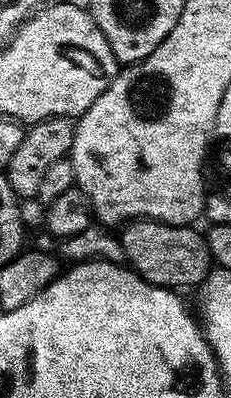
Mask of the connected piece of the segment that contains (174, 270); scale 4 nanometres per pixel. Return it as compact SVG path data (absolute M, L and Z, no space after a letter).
M159 220L129 221L121 225L120 228L120 239L122 242L122 249L124 250L124 254L126 255L125 263L129 265L129 267L133 268L139 276L145 278L148 283L155 284L156 286L160 286L161 288L168 288L171 290L183 290L182 288L197 289L199 285L201 285L202 281L206 279L207 274L209 274L212 271L212 261L210 259L210 251L208 250L208 246L206 245L205 235L203 235L201 231L198 233L196 229L197 227L187 226L185 224L165 224L164 222L160 222Z

